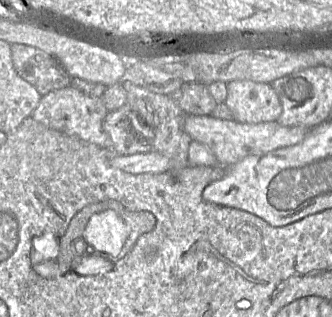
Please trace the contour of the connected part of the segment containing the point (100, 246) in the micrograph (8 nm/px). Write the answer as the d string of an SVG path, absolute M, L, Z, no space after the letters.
M114 209L94 214L84 231L84 238L93 253L116 257L130 235L130 225Z

